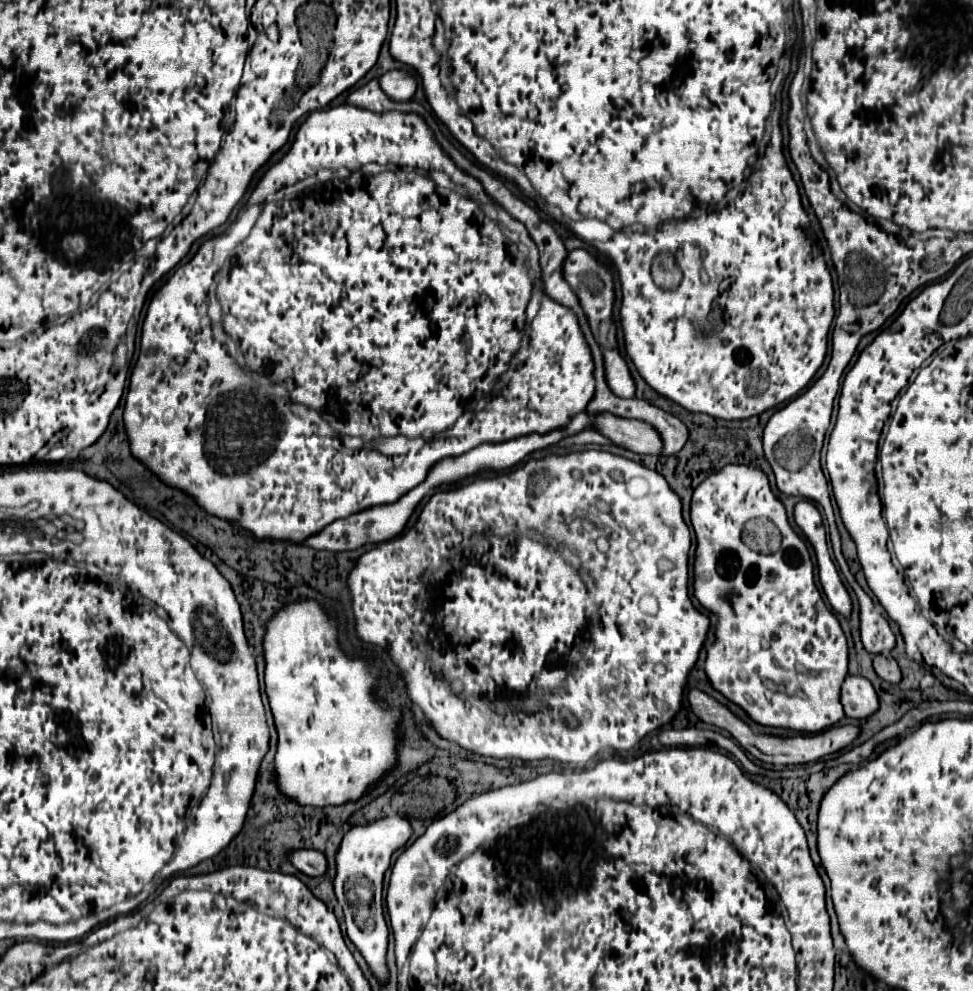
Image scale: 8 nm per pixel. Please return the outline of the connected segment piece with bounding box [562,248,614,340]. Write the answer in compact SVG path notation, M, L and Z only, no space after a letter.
M572 250L566 260L562 262L562 276L568 282L568 286L576 292L580 306L590 322L590 330L594 334L594 338L600 338L600 322L610 320L612 318L612 306L614 306L614 280L612 280L612 270L606 268L604 264L600 264L596 260L594 254L586 252L586 250Z

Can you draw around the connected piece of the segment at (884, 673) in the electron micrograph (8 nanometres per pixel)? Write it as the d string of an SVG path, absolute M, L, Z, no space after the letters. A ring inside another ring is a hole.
M882 654L874 656L874 670L882 680L886 680L890 684L900 682L900 668L892 656L882 656Z

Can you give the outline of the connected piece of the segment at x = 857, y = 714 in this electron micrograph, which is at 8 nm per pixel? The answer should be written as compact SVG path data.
M846 676L840 692L840 704L848 718L866 718L878 710L878 696L864 676Z

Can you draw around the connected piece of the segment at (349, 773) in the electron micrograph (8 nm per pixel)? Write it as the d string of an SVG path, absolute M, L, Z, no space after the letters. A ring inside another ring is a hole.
M304 600L298 604L290 604L286 606L282 612L278 612L266 626L266 636L264 636L264 656L266 656L266 692L268 692L268 700L270 700L270 708L274 714L274 722L276 722L276 730L278 730L278 752L274 758L276 764L276 782L280 792L284 792L288 798L292 798L294 802L306 806L306 804L314 804L318 808L324 808L328 804L344 804L348 800L358 800L368 786L372 786L376 780L380 780L380 776L394 766L396 762L396 742L398 742L398 734L396 734L396 726L400 720L400 710L394 704L388 704L386 710L380 702L374 702L370 690L372 686L378 682L380 672L376 668L366 666L364 660L350 660L346 658L340 648L338 648L338 628L336 622L314 602L314 600Z

